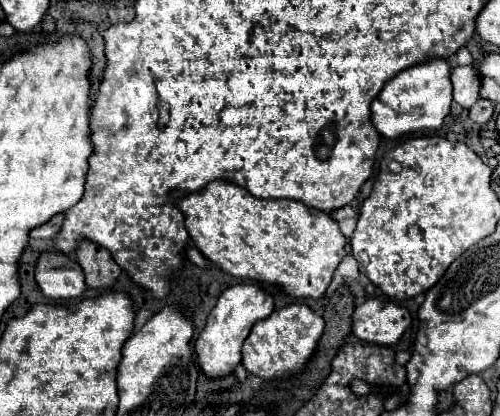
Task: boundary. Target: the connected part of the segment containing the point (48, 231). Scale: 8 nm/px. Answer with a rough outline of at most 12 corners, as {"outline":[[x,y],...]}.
{"outline":[[63,214],[53,216],[43,226],[33,228],[31,238],[53,238]]}

